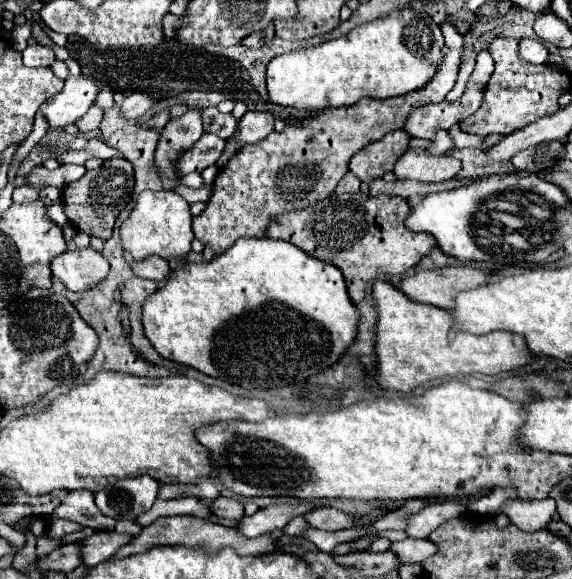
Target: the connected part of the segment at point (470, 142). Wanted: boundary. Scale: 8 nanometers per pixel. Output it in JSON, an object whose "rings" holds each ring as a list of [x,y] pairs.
{"rings":[[[451,128],[449,136],[451,136],[455,148],[481,148],[481,150],[485,150],[483,138],[473,136],[473,134],[465,134],[465,132],[461,132],[461,128]]]}

